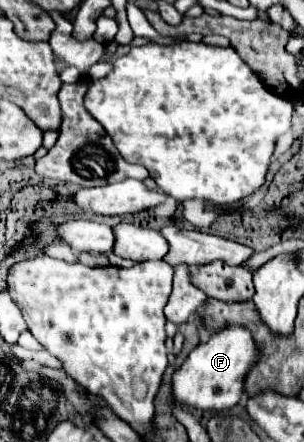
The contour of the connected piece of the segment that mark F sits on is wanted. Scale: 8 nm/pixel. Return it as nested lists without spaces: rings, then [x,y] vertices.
[[[242,326],[224,328],[210,336],[208,342],[198,344],[182,366],[172,376],[172,394],[178,404],[192,406],[196,410],[210,412],[228,412],[242,400],[244,374],[248,374],[250,366],[258,356],[252,334]]]

